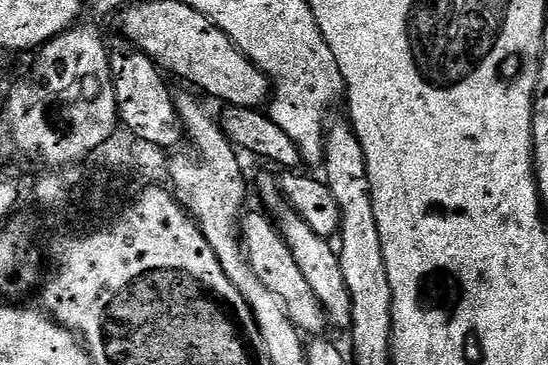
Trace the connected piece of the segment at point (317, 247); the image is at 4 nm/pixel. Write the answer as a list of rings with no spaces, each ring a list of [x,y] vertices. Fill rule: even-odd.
[[[269,177],[262,179],[261,197],[265,200],[266,207],[264,206],[264,208],[270,214],[277,213],[275,224],[280,229],[281,237],[287,243],[291,255],[295,255],[295,264],[298,265],[299,271],[303,271],[303,279],[307,279],[311,291],[315,291],[315,299],[319,299],[319,303],[323,307],[326,322],[332,328],[334,325],[337,329],[348,330],[352,326],[351,309],[353,304],[351,303],[351,291],[347,291],[347,282],[343,279],[343,267],[338,250],[334,246],[332,249],[326,238],[311,231],[311,227],[307,227],[303,218],[294,209],[289,208],[288,204],[283,203],[280,184],[274,178],[273,181]]]

